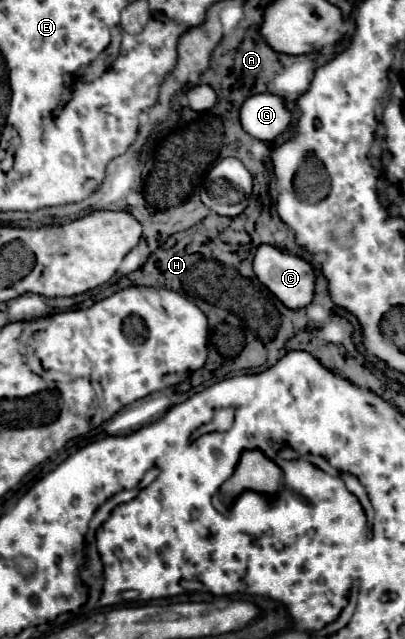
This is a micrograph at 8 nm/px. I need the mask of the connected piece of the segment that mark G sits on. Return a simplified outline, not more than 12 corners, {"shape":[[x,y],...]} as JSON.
{"shape":[[253,95],[241,105],[243,129],[261,141],[291,127],[283,97]]}

